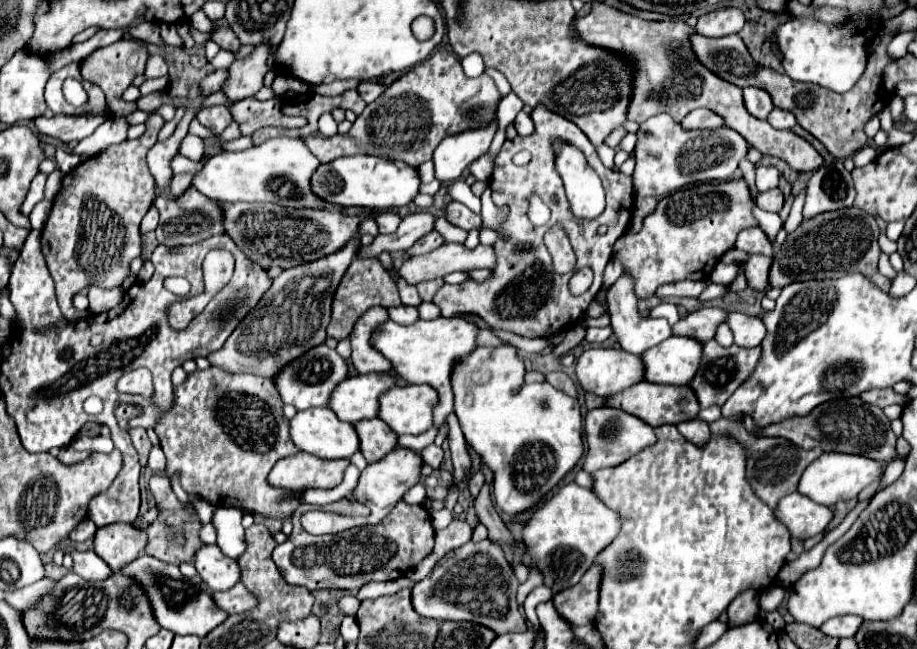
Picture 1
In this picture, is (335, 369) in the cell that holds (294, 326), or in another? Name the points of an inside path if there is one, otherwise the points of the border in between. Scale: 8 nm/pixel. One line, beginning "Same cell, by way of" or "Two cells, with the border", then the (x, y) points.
Two cells, with the border (272, 380), (272, 378), (276, 378), (276, 374), (287, 363), (300, 358), (310, 348), (325, 344)

